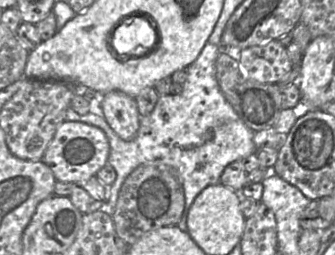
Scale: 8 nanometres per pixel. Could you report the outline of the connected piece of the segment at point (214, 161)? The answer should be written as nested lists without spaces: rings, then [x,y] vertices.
[[[207,42],[198,57],[186,68],[187,79],[181,93],[159,95],[153,111],[140,117],[135,138],[122,140],[101,115],[79,115],[71,107],[66,110],[65,121],[82,122],[101,129],[110,146],[107,163],[116,171],[116,180],[109,187],[109,200],[100,211],[113,213],[119,191],[126,178],[143,163],[160,160],[179,173],[185,204],[177,226],[187,231],[187,213],[196,196],[207,186],[220,182],[224,168],[231,162],[257,152],[252,131],[239,117],[221,92],[215,74],[219,47]]]

